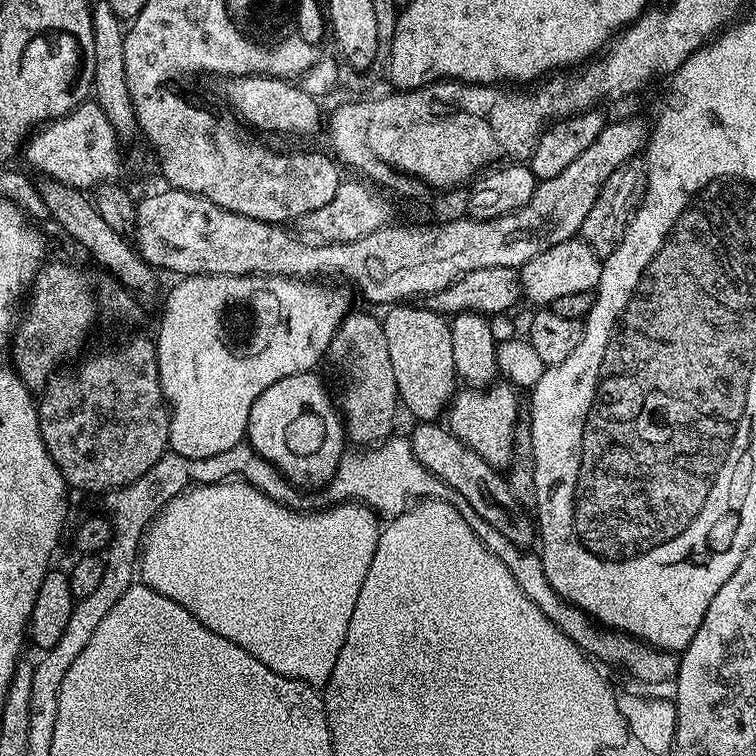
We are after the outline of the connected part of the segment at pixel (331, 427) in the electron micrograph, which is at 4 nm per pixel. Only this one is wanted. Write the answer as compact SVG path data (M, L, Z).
M315 371L290 374L290 378L274 382L274 386L258 394L258 402L254 402L248 419L247 443L259 456L266 458L266 462L273 464L296 490L325 488L334 478L346 451L346 429L341 413L334 403L333 393L332 396L328 393L323 378L316 375Z

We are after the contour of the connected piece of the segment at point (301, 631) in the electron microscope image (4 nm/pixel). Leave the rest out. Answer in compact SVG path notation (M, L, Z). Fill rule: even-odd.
M239 478L223 480L221 484L197 484L175 496L153 520L142 545L138 576L143 583L158 590L158 594L190 610L190 614L214 630L214 634L222 634L222 638L230 638L234 646L242 646L246 654L254 654L254 658L258 658L262 666L270 666L274 674L323 686L328 683L330 674L334 674L338 654L342 654L342 642L346 642L346 630L350 630L350 618L354 618L354 606L358 606L358 594L362 594L362 582L366 582L366 570L370 570L370 562L374 562L374 550L382 531L381 521L376 520L379 520L377 513L364 502L341 502L319 510L297 510L274 502L274 498Z

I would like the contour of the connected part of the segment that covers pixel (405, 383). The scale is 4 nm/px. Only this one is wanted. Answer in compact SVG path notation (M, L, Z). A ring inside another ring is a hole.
M401 302L389 307L385 316L382 316L386 346L390 350L390 366L394 366L394 382L399 403L408 407L413 421L439 421L445 415L446 409L452 402L452 397L458 391L458 377L454 364L454 345L450 338L451 323L441 313L433 308L421 306L415 308L415 303Z

